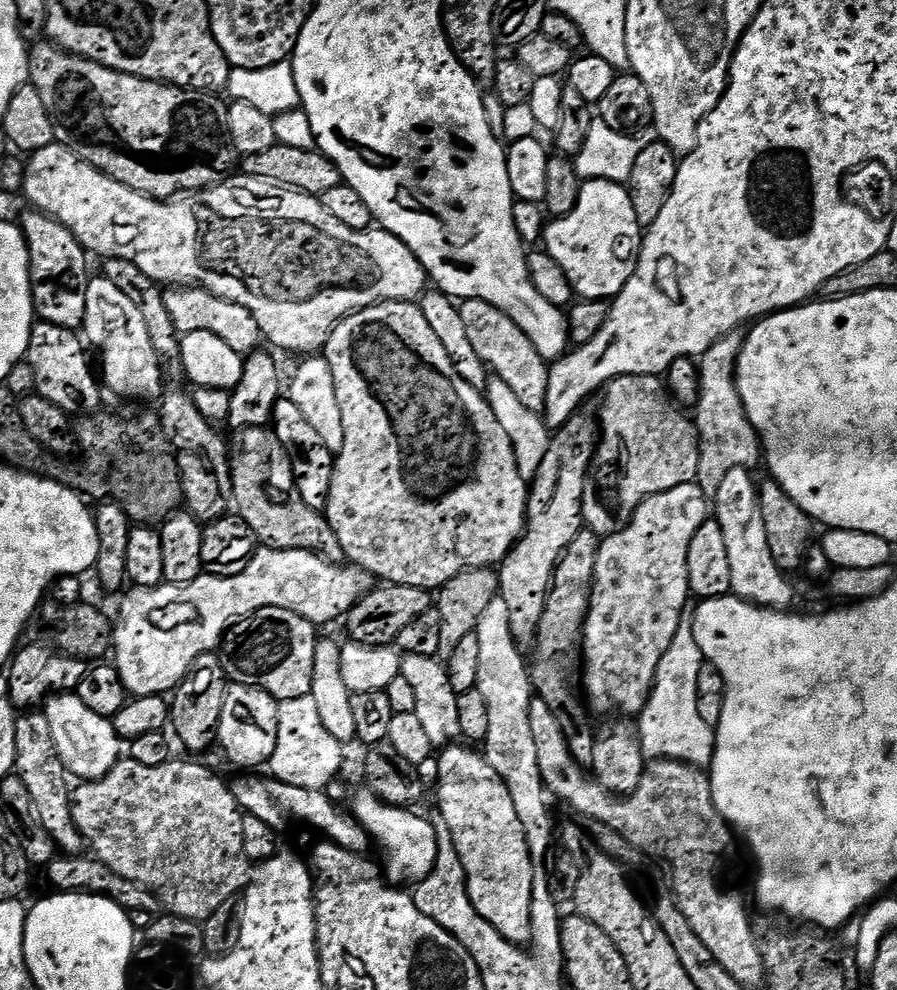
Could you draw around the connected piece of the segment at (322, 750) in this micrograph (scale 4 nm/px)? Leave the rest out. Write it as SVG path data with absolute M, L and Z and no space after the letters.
M303 696L293 700L279 701L278 714L278 746L270 761L271 775L287 784L303 788L320 788L320 780L332 780L340 772L344 764L345 745L322 726L322 718L318 714L318 706L314 698Z

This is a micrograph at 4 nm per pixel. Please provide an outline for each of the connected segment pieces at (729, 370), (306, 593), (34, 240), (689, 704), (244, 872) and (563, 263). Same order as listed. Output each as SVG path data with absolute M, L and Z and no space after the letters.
M740 330L726 334L718 342L714 342L714 346L710 346L710 350L706 350L706 354L698 360L700 397L694 407L694 423L700 453L696 480L709 498L716 497L722 478L726 478L730 470L752 470L755 469L755 464L761 463L762 460L760 439L748 421L744 403L736 389L736 363L744 345L744 338L745 333Z
M263 546L257 547L256 553L252 556L252 561L246 566L246 570L242 570L242 574L237 576L210 576L207 574L200 575L194 582L189 584L159 584L157 588L138 588L133 587L132 592L125 591L123 593L124 601L120 604L120 617L114 620L114 631L112 634L111 651L116 652L114 663L118 674L124 683L124 689L128 691L129 697L135 698L137 696L164 696L171 693L173 690L180 687L184 677L188 675L192 663L200 656L208 653L215 653L221 647L225 632L245 616L252 616L258 610L263 608L277 608L278 610L290 610L294 614L298 614L302 618L306 618L312 624L323 626L328 624L331 620L347 617L350 609L359 602L360 597L364 595L365 591L371 589L374 584L373 577L363 573L355 566L347 566L340 562L333 562L324 559L319 552L307 552L306 550L278 550L277 548L265 548Z
M28 210L24 217L19 217L18 223L24 230L24 241L28 247L28 261L32 263L30 278L32 279L32 306L35 315L45 324L73 330L83 329L84 315L86 314L86 290L90 279L90 273L88 273L89 253L85 252L82 245L77 242L74 234L70 234L70 230L66 226L62 226L62 222L50 218L44 212Z
M686 610L682 614L678 634L674 634L674 642L670 642L670 650L666 650L666 654L662 654L662 662L658 662L652 693L638 717L640 745L649 761L680 760L701 770L711 765L716 733L712 726L702 722L698 714L698 674L705 663L702 650L698 650L698 642L694 642L692 612Z
M122 758L101 780L85 780L77 783L71 789L72 817L78 826L78 830L84 836L85 845L91 849L97 860L102 861L106 866L110 866L110 870L114 870L114 874L122 874L122 878L126 878L135 884L141 884L143 888L153 892L159 898L161 905L171 915L203 922L210 918L210 914L214 914L214 910L225 907L229 903L228 899L239 888L244 888L248 884L250 862L242 850L242 818L245 813L240 811L238 802L226 780L224 784L222 777L215 776L204 764L195 764L192 761L195 759L184 759L188 760L171 758L160 766L144 766L141 762L136 762L131 758Z
M584 180L574 210L545 225L542 246L558 262L581 299L610 300L633 277L641 239L642 225L634 214L631 191L613 180Z

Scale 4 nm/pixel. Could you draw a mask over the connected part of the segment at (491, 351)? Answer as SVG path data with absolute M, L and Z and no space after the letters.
M465 300L459 309L467 337L482 363L491 369L495 379L510 386L510 391L522 402L522 406L526 406L526 410L543 413L550 364L542 358L542 354L538 354L538 350L534 350L534 342L530 342L530 338L518 330L515 322L502 314L502 310L490 306L490 302Z

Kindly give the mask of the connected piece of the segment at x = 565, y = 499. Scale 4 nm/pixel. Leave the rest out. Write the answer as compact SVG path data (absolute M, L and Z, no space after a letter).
M587 410L577 412L555 429L548 442L546 458L542 458L542 466L538 466L538 474L530 482L528 523L519 542L498 566L500 597L510 609L510 634L514 634L521 646L535 641L556 567L564 551L585 527L582 502L585 490L590 487L590 469L599 439L600 421Z

